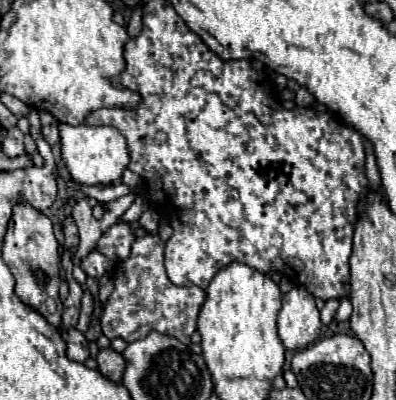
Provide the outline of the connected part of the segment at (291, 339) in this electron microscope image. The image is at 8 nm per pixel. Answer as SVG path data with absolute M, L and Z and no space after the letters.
M294 287L292 291L288 291L282 297L282 309L278 313L278 337L284 345L284 349L300 351L308 345L312 345L318 339L320 329L322 329L322 321L320 321L320 313L314 303L314 297L304 287Z

